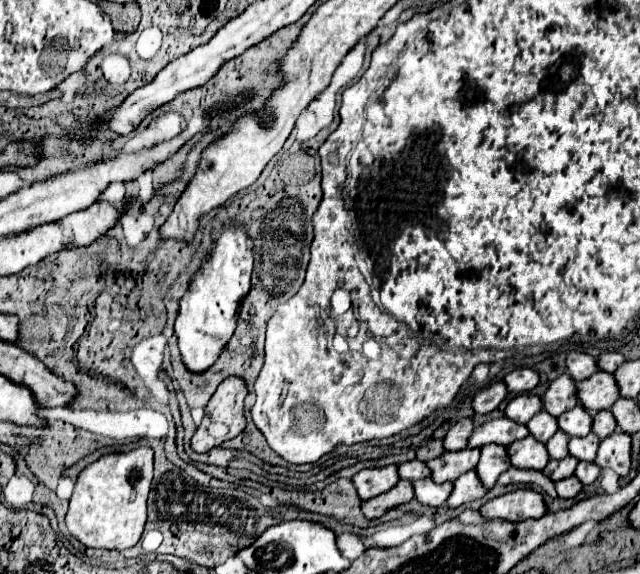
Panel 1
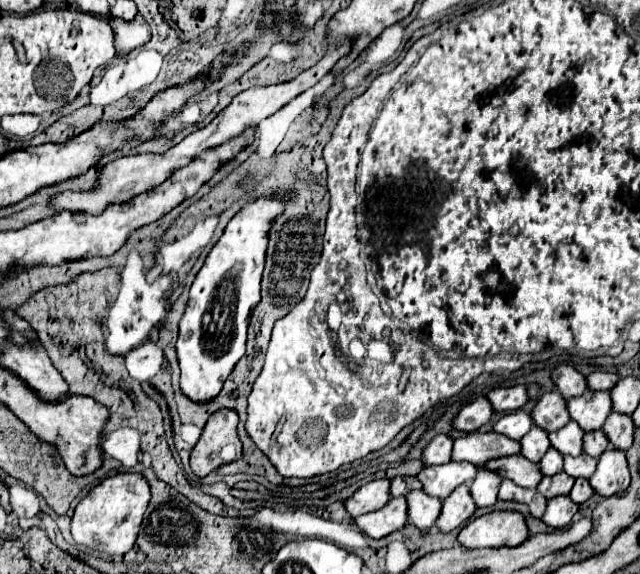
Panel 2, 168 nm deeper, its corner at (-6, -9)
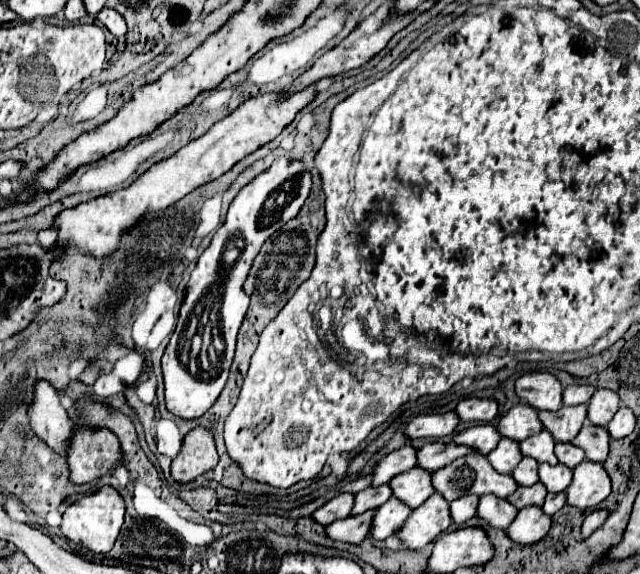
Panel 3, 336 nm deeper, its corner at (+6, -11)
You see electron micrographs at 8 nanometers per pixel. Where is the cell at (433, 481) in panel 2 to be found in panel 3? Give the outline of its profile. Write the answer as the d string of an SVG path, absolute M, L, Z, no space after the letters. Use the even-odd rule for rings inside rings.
M421 467L397 475L395 479L389 481L389 485L393 489L393 497L401 499L411 509L419 507L435 493L431 483L431 471L425 471Z

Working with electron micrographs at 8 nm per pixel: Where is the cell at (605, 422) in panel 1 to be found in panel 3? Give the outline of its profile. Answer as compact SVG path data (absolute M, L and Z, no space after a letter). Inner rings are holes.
M557 443L555 445L555 455L559 457L559 461L567 467L577 467L581 461L585 461L585 453L581 447L575 447L573 443Z

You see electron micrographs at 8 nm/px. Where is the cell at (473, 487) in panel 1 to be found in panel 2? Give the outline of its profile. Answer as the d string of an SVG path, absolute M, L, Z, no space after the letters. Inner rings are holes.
M459 485L459 489L455 489L449 497L441 501L441 513L435 521L435 527L441 533L449 533L461 527L473 513L475 513L475 503L469 493L469 487Z

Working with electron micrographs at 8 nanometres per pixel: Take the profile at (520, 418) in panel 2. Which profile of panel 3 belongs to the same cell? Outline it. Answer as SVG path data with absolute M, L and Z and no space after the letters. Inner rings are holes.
M475 425L469 427L461 433L457 433L453 437L453 443L459 445L471 445L475 449L479 449L483 455L489 455L489 451L493 451L493 447L499 443L501 433L495 425Z

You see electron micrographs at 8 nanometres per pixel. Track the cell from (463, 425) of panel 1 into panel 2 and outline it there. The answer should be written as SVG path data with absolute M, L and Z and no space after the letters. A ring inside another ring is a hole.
M437 435L429 441L429 445L423 449L423 455L421 455L421 463L427 467L427 465L443 465L443 463L449 463L451 461L451 445L453 445L453 439L447 437L447 435Z

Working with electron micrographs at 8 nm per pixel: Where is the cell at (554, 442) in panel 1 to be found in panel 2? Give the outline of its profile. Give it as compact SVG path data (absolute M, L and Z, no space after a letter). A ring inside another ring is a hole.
M549 449L545 453L545 457L539 461L539 471L545 477L557 475L559 471L563 471L563 455L559 451L555 451L555 449Z

